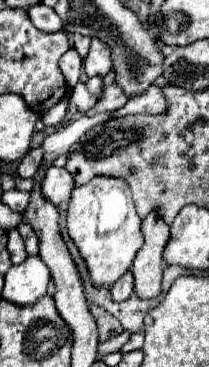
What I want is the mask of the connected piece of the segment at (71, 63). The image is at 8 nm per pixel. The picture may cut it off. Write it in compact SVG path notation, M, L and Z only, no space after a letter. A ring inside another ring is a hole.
M69 48L69 50L61 56L59 66L61 66L61 70L63 70L63 76L65 76L67 84L69 84L69 88L73 88L73 86L79 82L79 72L81 72L81 66L83 66L83 60L81 60L81 56L77 54L77 50L75 50L75 48Z

